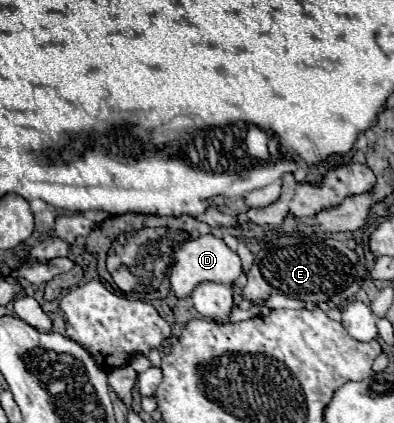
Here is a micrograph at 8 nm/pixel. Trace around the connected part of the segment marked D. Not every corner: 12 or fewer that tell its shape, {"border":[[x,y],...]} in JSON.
{"border":[[214,235],[174,253],[170,287],[178,299],[198,283],[234,285],[240,257]]}

